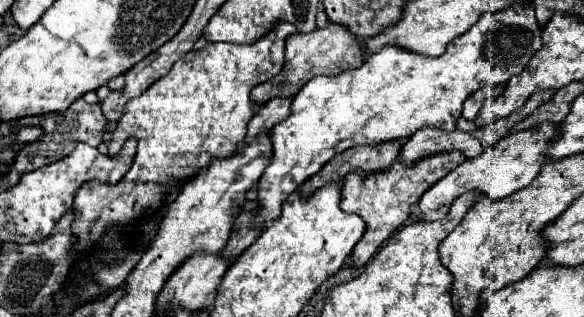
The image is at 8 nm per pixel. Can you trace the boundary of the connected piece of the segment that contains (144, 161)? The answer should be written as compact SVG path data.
M281 20L271 32L251 44L213 42L203 50L191 50L179 58L163 78L125 104L107 146L109 154L117 154L123 142L133 136L139 140L137 154L131 170L117 184L89 180L79 188L73 204L77 252L87 252L89 246L107 232L107 226L131 222L143 206L159 206L163 196L175 188L175 180L191 178L191 174L195 174L199 166L207 166L215 154L231 154L231 150L243 142L249 120L261 108L251 100L251 90L279 74L285 38L293 32L297 32L297 26Z

